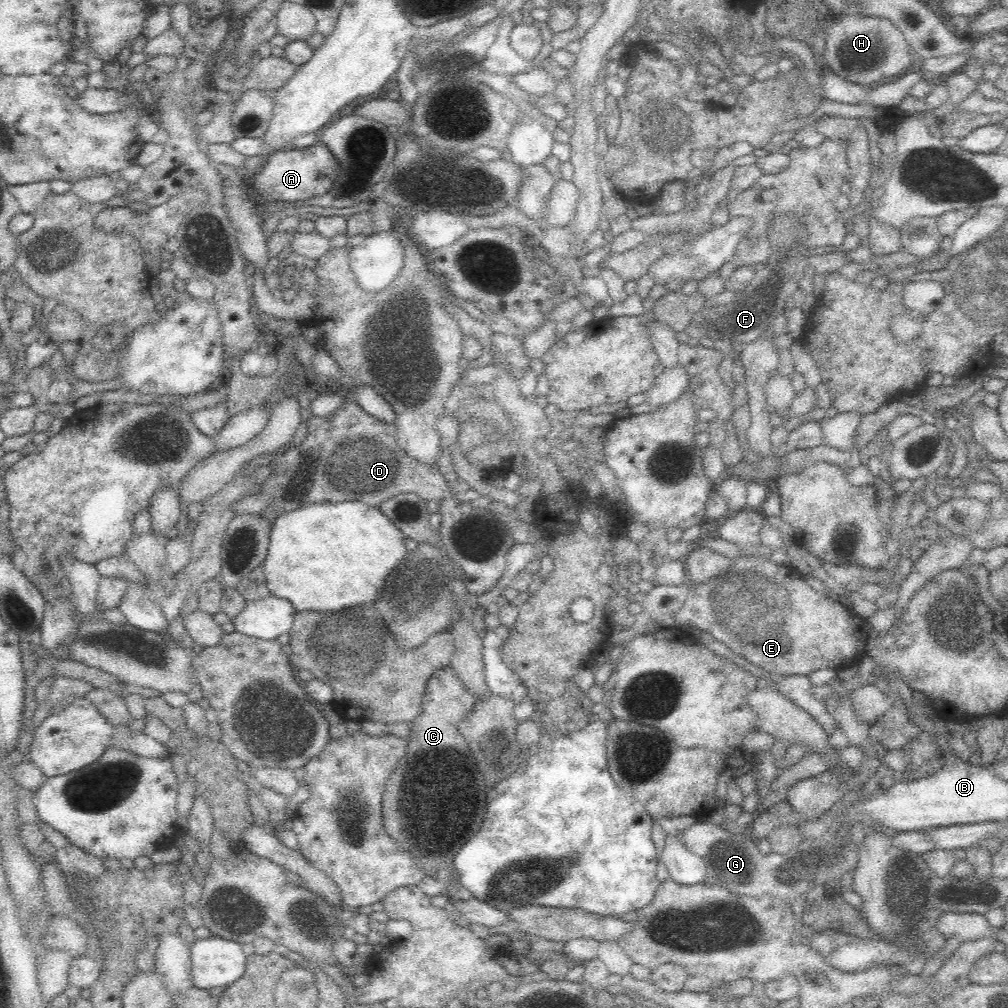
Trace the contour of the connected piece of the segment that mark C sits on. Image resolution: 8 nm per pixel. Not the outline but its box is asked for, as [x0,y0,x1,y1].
[382,668,494,900]

